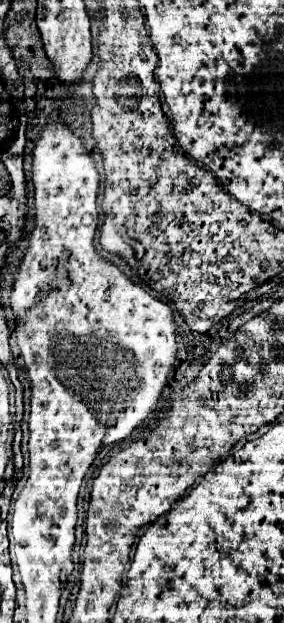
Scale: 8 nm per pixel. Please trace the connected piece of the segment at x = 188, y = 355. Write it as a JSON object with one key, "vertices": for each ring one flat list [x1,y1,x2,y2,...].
{"vertices":[[176,315,176,325,178,325,178,361,198,361,206,363,210,359,210,349,212,349,212,335,198,335,190,331,190,327,182,321,180,315]]}

